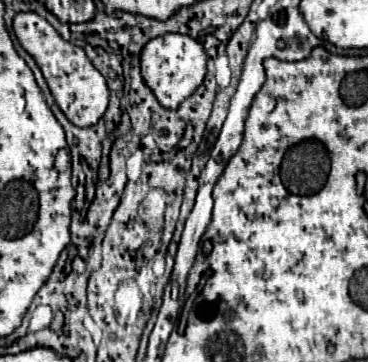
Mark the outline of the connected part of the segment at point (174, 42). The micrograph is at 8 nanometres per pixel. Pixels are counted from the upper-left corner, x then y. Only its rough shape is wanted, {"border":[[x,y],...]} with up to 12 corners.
{"border":[[186,34],[140,50],[142,78],[164,108],[202,86],[208,58]]}

